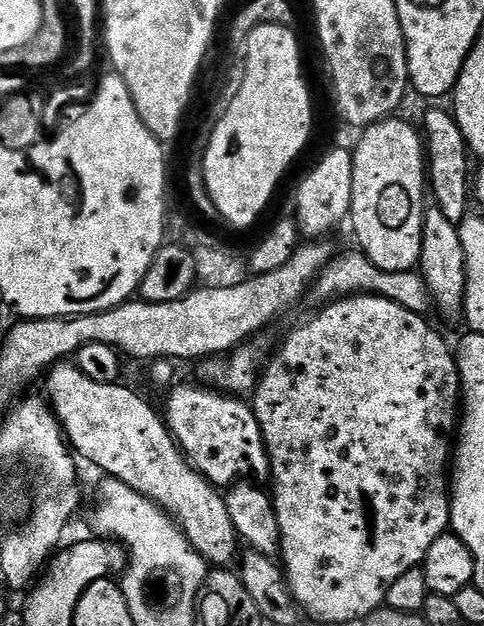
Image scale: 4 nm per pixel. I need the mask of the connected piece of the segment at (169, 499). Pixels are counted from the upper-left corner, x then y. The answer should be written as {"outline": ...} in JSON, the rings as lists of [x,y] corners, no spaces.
{"outline":[[[57,363],[47,374],[50,408],[60,421],[60,428],[71,448],[81,458],[85,457],[92,465],[101,469],[101,474],[117,477],[126,487],[138,491],[143,497],[148,497],[155,505],[159,505],[177,525],[180,532],[188,538],[193,549],[212,567],[228,567],[237,560],[238,538],[234,523],[230,523],[230,511],[226,511],[221,490],[211,485],[201,473],[196,472],[188,464],[187,457],[180,452],[179,445],[168,432],[163,416],[152,410],[148,401],[143,401],[132,389],[127,389],[123,383],[107,385],[96,383],[88,378],[80,368],[72,363]]]}

